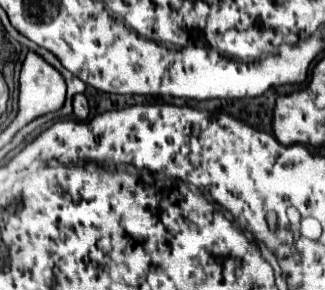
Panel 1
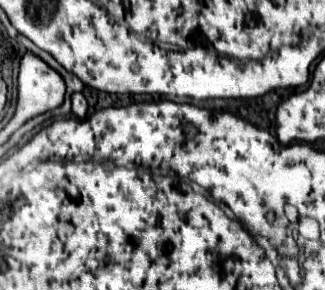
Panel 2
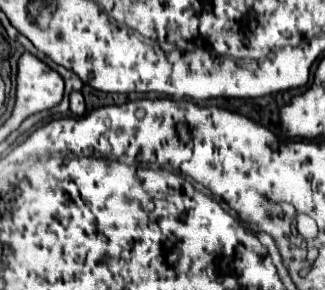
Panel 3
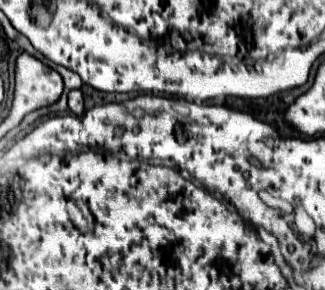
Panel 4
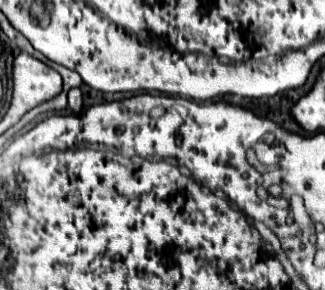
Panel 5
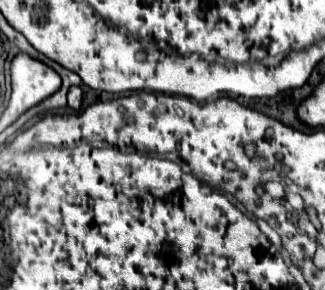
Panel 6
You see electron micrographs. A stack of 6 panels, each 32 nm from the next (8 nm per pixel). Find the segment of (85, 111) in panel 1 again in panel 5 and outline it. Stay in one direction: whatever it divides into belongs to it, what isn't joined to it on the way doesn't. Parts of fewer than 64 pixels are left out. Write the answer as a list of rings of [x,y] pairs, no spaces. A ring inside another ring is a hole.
[[[72,88],[68,92],[68,106],[74,114],[82,112],[82,92],[80,92],[80,88]]]

